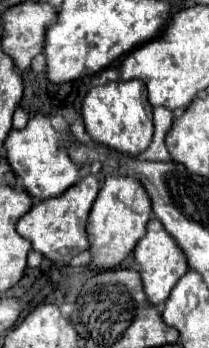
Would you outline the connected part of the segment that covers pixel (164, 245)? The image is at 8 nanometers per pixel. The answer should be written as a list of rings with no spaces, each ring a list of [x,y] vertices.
[[[152,218],[146,224],[146,236],[134,248],[134,260],[136,260],[140,276],[142,276],[146,298],[150,300],[152,306],[160,306],[170,296],[174,284],[188,272],[188,264],[186,264],[182,250],[178,248],[174,238],[168,232],[164,232],[160,220],[156,220],[156,218]]]

